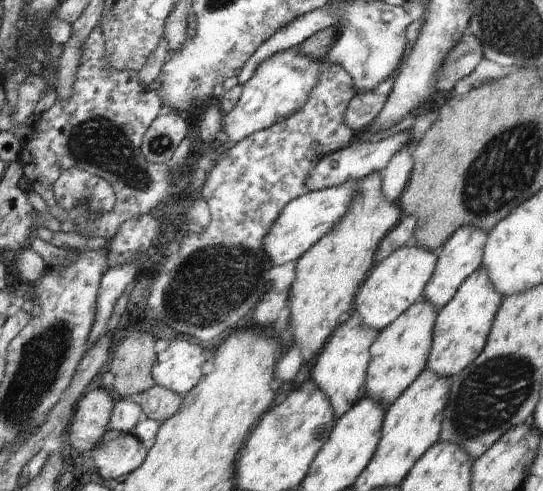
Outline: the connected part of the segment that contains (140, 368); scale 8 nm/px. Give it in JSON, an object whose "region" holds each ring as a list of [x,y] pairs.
{"region":[[[141,332],[126,337],[115,346],[109,361],[111,373],[115,375],[115,389],[125,398],[158,385],[154,376],[154,365],[158,361],[155,343],[154,335]]]}

